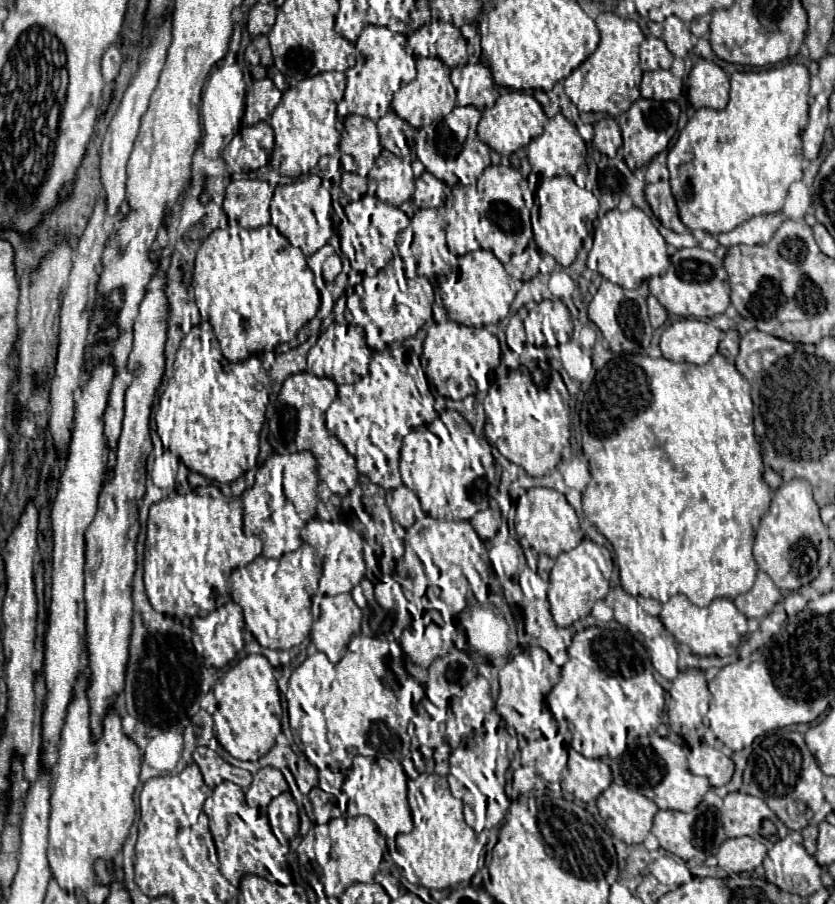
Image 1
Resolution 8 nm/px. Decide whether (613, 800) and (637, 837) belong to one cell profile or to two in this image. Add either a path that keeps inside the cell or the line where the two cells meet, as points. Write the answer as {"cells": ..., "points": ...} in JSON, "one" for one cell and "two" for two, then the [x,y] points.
{"cells":"one","points":[[640,824]]}

